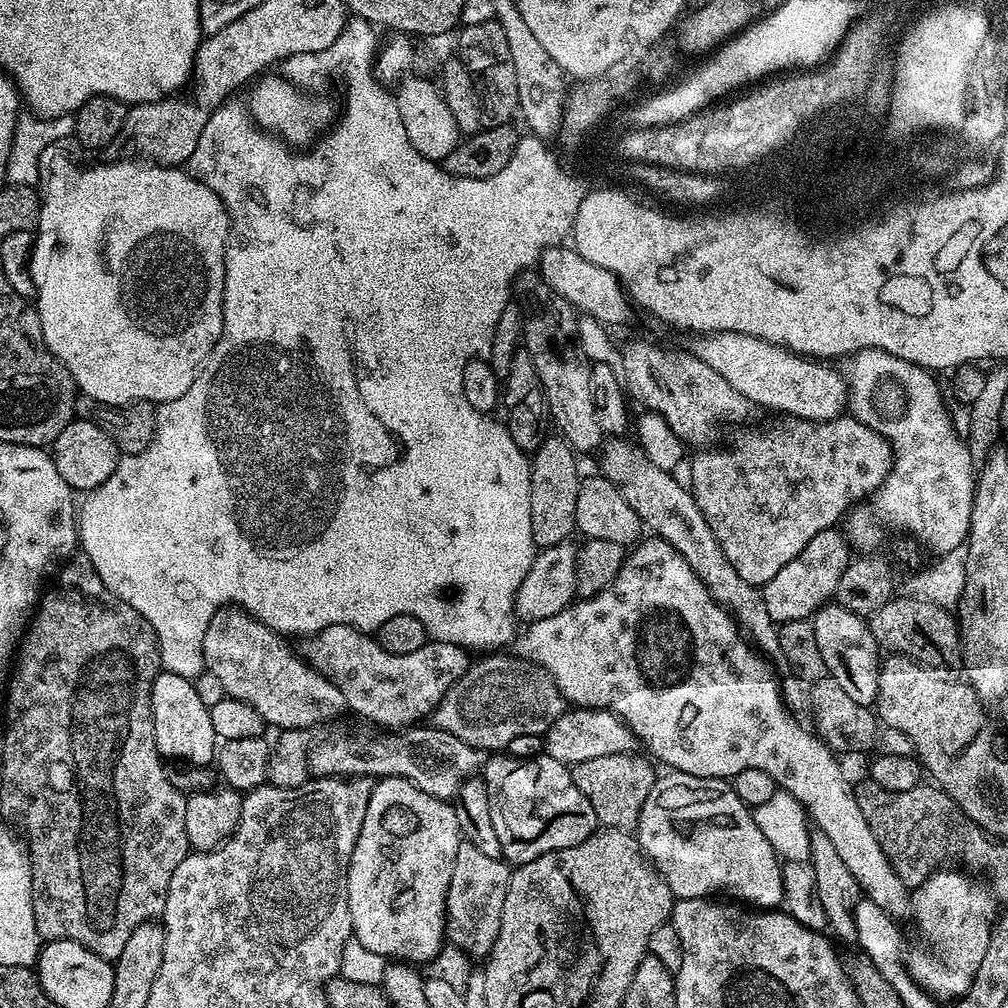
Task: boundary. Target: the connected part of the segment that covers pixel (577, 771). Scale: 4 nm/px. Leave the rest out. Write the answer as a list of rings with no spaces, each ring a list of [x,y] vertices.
[[[605,754],[602,758],[590,758],[590,762],[571,765],[574,786],[586,794],[590,806],[594,806],[597,821],[605,828],[632,830],[640,823],[642,806],[658,779],[658,772],[652,769],[653,761],[647,755],[640,755]]]

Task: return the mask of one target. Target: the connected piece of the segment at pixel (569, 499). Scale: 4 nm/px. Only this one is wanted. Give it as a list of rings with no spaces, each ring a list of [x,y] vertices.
[[[559,435],[545,439],[531,457],[532,481],[530,482],[530,530],[537,549],[549,548],[555,544],[565,543],[571,532],[577,531],[576,507],[578,506],[578,490],[582,483],[582,475],[576,469],[577,453]]]

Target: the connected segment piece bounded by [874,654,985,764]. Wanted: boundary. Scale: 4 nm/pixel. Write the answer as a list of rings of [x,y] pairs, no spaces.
[[[899,654],[885,655],[880,665],[874,705],[879,723],[883,727],[885,724],[885,729],[899,732],[922,764],[932,758],[932,752],[940,752],[944,734],[962,734],[964,728],[968,740],[980,724],[980,708],[985,701],[971,684],[948,679],[952,678],[945,678],[939,671]]]

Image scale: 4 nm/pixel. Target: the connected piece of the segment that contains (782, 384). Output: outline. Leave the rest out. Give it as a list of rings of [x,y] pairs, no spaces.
[[[714,332],[704,334],[694,346],[694,352],[706,362],[711,370],[716,370],[722,378],[730,382],[730,386],[744,395],[753,406],[760,404],[772,412],[780,412],[784,416],[797,416],[803,420],[834,420],[848,406],[848,384],[839,371],[827,368],[827,363],[789,352],[779,344],[770,344],[757,336],[746,336],[741,332]]]

